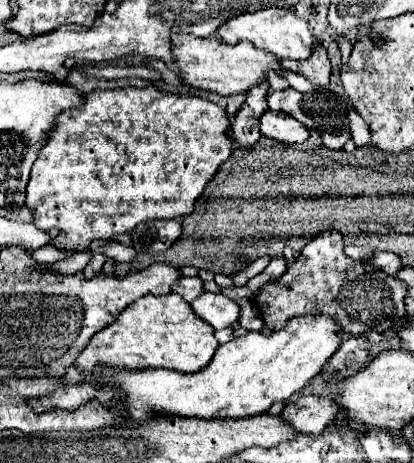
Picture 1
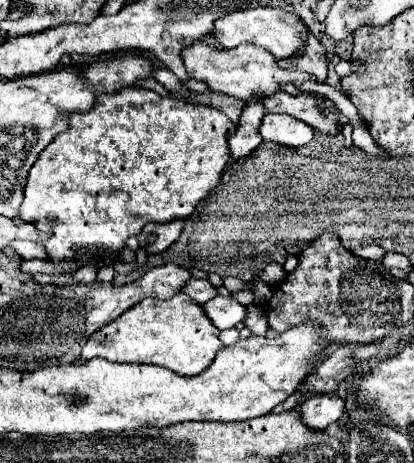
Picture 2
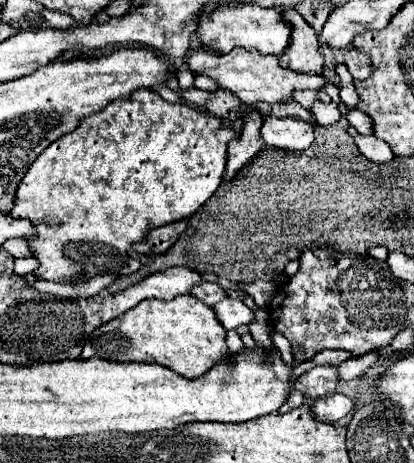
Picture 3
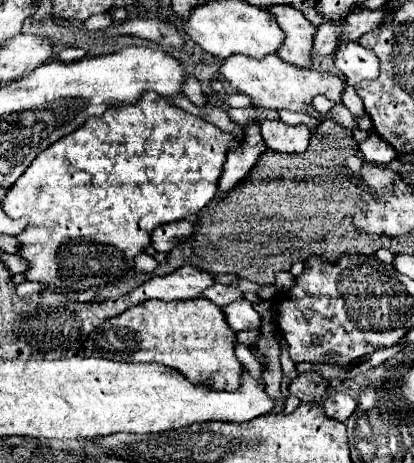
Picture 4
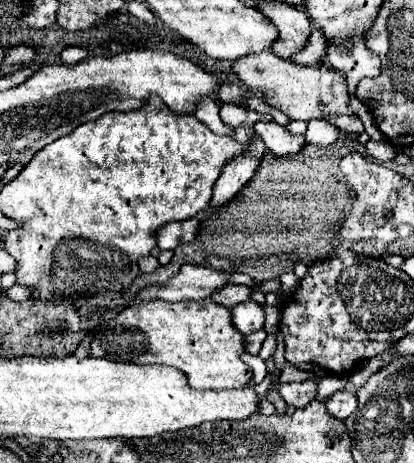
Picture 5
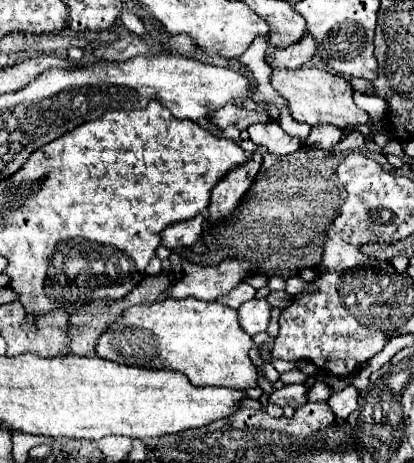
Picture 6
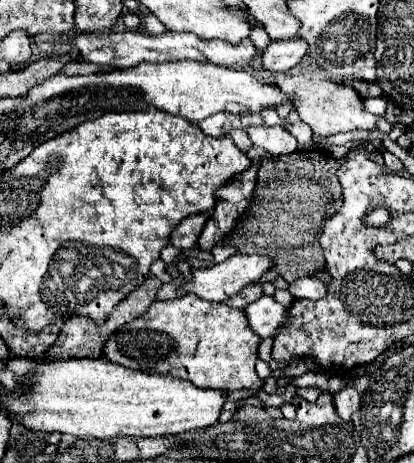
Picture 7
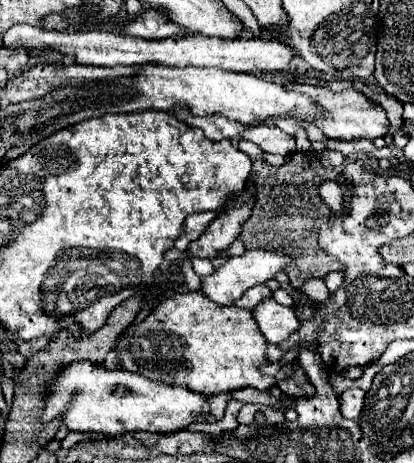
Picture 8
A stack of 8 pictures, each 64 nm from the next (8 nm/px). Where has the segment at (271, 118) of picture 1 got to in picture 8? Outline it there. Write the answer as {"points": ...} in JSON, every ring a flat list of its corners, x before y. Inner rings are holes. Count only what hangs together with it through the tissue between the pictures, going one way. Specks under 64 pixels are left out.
{"points":[[254,126,254,128,246,128,242,138,254,142,256,146,260,146,264,152,270,154,280,154,280,156,288,156,292,152,296,152,296,140,294,136,282,132,276,126]]}

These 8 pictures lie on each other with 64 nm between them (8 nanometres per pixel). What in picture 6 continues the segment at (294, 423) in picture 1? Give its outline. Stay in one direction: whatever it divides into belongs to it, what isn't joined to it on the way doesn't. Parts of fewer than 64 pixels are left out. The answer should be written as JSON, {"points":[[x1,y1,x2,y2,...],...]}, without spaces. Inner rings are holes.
{"points":[[346,386,344,390,334,392,328,400,328,406,338,418,348,418,358,408,358,390,354,386]]}

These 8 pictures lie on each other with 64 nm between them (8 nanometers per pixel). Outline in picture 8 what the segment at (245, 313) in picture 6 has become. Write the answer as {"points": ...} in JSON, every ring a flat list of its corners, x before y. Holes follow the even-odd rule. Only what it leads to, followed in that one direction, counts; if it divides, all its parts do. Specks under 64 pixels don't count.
{"points":[[274,298,262,300,252,310,252,316,254,316,260,332,264,334,264,338,272,344,280,344,292,332,296,332,298,326,300,326,300,320,296,318,294,310,280,306]]}

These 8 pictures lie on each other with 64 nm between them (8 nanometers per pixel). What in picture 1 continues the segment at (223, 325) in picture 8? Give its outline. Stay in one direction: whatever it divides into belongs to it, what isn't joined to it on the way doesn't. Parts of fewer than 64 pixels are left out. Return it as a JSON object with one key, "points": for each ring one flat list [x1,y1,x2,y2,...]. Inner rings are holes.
{"points":[[180,294,168,296,142,296,134,300,120,312,120,316,106,326,104,330,96,332,82,354,74,360,74,366,82,374,92,374,94,366,108,366,116,370,146,370,146,368,172,368,180,372,198,372,204,368,218,348,218,340,214,338,214,328,200,320,192,310,190,304]]}

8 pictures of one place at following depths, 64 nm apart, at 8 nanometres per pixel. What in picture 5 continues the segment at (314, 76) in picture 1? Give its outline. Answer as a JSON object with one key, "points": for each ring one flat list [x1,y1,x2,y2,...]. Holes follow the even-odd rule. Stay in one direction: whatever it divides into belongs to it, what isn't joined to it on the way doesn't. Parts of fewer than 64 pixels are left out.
{"points":[[262,2,258,4,258,10,264,16,268,16,272,24,278,28,278,40,272,46,272,52,276,56,288,60,296,52,300,52,300,48,304,48,312,32,312,24,306,12,282,2]]}

